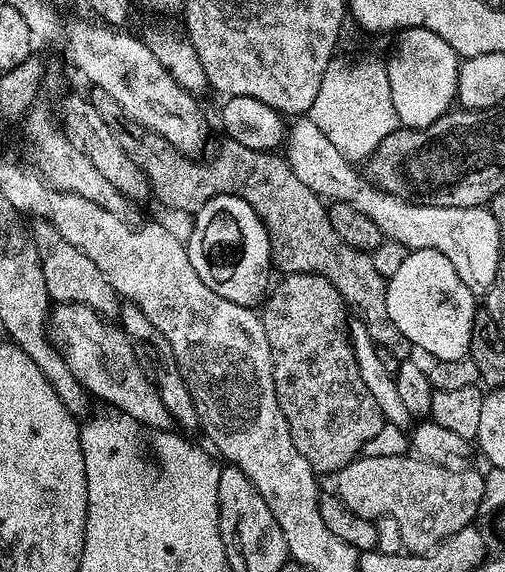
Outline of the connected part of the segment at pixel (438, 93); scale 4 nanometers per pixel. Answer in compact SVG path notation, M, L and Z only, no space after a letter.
M424 27L404 28L386 66L393 108L402 127L428 128L446 113L458 93L458 68L461 58L439 34Z

